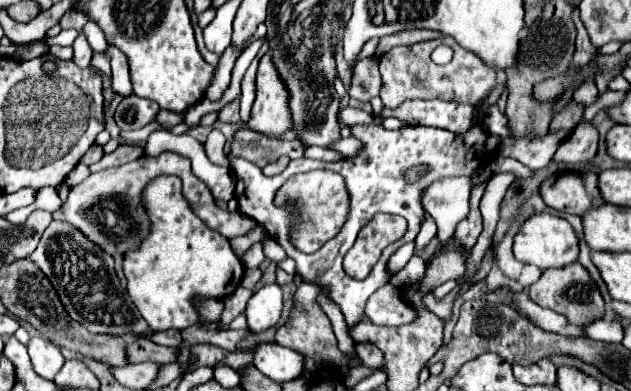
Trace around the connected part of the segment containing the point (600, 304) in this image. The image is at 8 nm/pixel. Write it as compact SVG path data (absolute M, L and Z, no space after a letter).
M576 262L570 264L568 268L550 268L546 270L538 282L534 282L528 290L530 298L542 306L542 308L550 308L556 310L564 316L568 316L568 320L572 324L586 324L592 318L600 318L604 314L604 300L594 284L594 280L590 278L590 274Z

